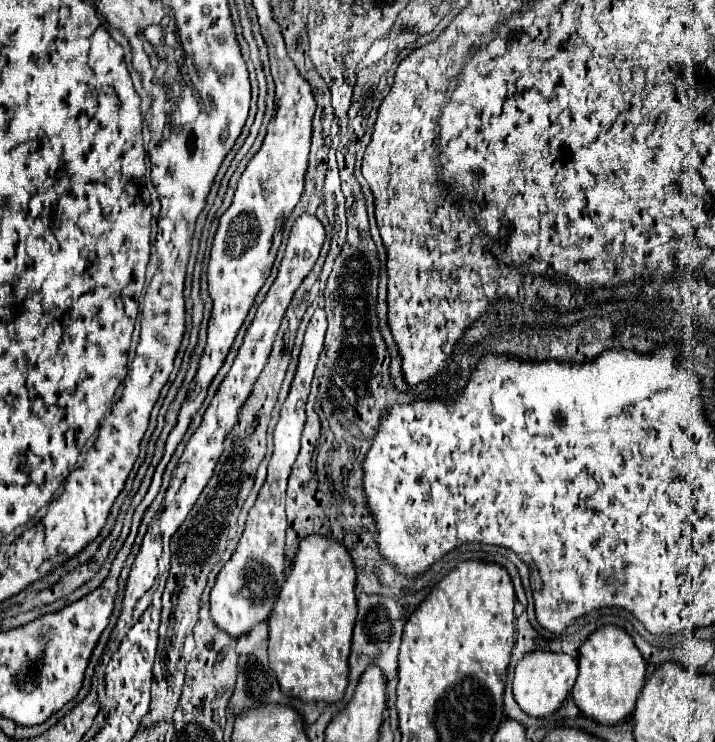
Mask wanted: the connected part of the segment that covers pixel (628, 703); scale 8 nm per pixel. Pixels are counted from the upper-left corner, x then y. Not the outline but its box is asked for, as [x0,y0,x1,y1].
[571,626,647,724]

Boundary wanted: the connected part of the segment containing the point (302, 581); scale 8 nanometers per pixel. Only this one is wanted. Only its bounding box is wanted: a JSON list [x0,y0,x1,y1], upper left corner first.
[269,534,357,702]

